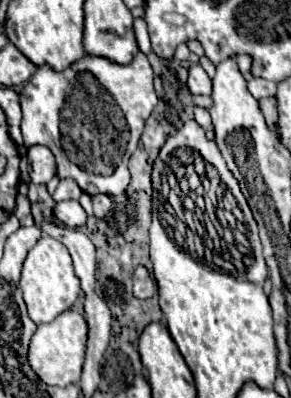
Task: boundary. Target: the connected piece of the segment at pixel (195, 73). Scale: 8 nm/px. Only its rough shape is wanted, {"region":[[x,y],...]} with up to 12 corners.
{"region":[[200,65],[188,71],[190,93],[210,95],[212,81]]}

